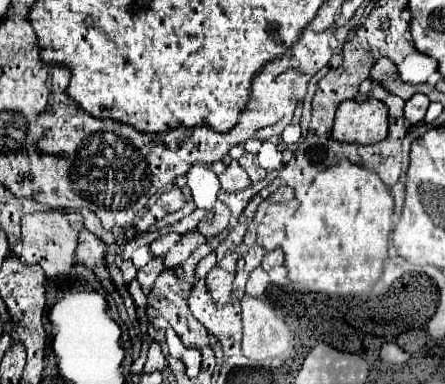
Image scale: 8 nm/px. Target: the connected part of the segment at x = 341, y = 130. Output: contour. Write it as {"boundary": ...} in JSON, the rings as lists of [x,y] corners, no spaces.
{"boundary":[[[376,99],[342,101],[336,111],[332,137],[344,143],[372,145],[388,133],[388,107]]]}

